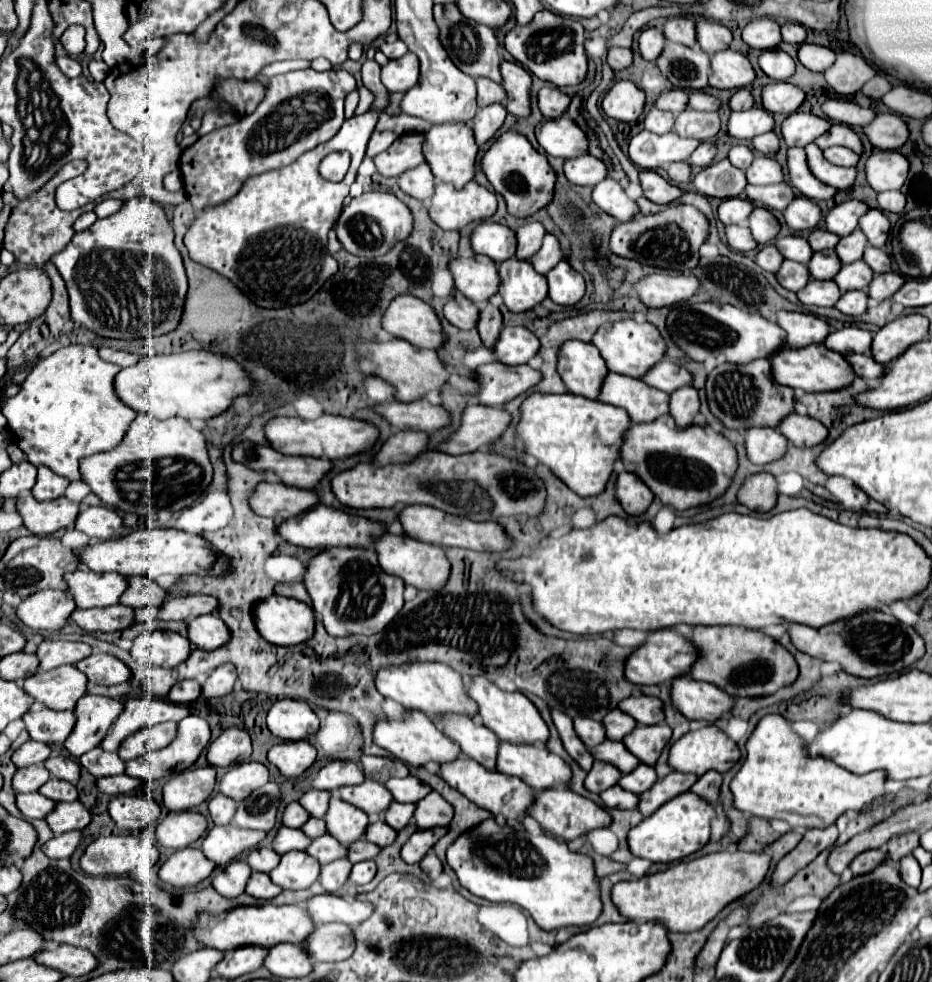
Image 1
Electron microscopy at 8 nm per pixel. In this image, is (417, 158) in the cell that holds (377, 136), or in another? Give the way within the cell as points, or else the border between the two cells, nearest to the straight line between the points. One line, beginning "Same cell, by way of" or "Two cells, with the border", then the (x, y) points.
Two cells, with the border (374, 158), (388, 149), (398, 137)

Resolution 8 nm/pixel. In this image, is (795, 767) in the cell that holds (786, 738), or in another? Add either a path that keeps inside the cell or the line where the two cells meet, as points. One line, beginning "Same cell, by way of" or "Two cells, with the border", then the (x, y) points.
Same cell, by way of (797, 759)

